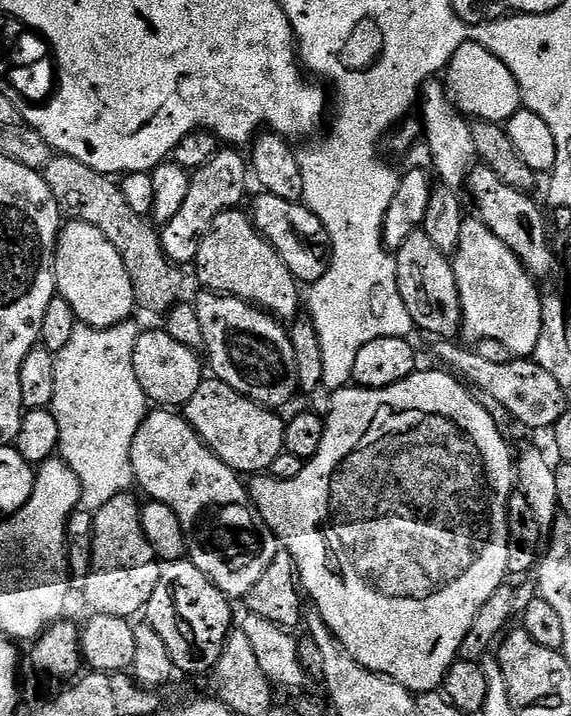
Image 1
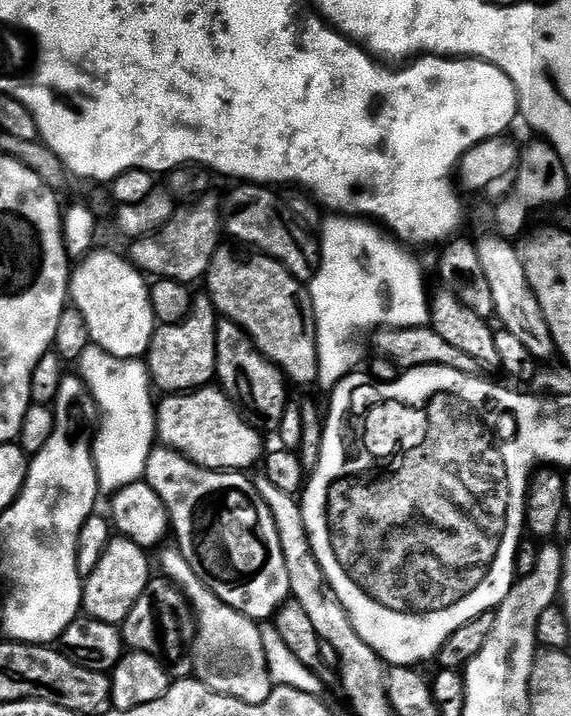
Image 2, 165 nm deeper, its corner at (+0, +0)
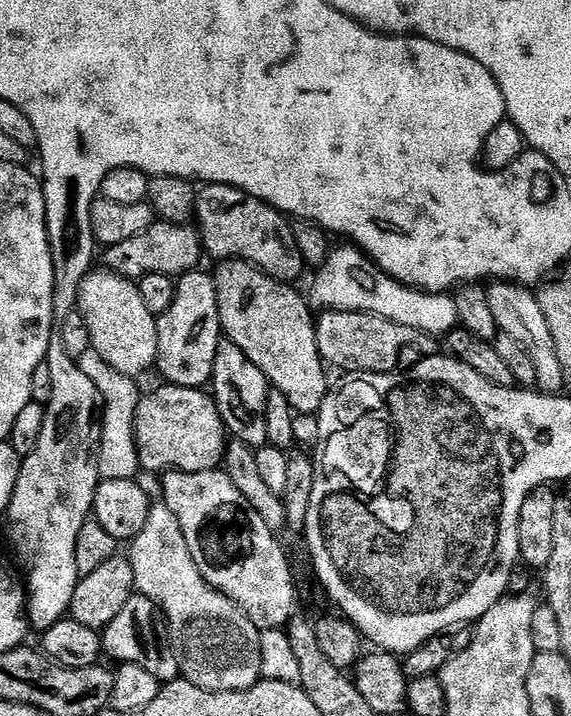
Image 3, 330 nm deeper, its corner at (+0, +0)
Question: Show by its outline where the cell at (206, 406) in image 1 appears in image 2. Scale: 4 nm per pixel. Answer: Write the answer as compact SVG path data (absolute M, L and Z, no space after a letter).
M209 386L198 388L195 392L168 394L163 399L156 404L156 435L163 447L173 448L200 468L249 470L261 463L266 452L261 433L241 415L219 387Z

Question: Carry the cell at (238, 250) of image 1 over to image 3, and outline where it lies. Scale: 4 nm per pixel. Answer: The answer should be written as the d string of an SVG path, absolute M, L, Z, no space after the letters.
M232 260L225 261L219 265L220 268L217 272L214 272L214 279L216 281L216 289L218 290L218 314L220 315L220 327L223 335L234 342L234 346L238 346L238 350L242 350L242 354L246 354L246 358L250 358L250 362L254 362L254 366L258 366L258 370L262 370L262 374L268 380L269 385L273 389L276 388L281 397L288 401L289 407L292 408L293 413L302 416L311 416L319 413L320 407L323 404L323 400L326 399L330 391L330 384L328 384L329 373L326 371L326 365L324 360L320 357L320 351L318 350L318 342L316 341L316 322L317 317L312 316L312 312L308 309L308 304L299 296L295 291L297 290L293 285L282 284L280 281L270 278L261 271L260 268L256 268L252 264L245 263L244 260Z

